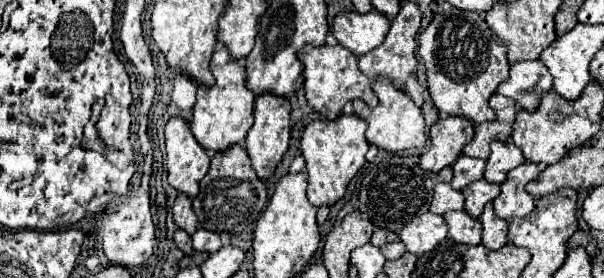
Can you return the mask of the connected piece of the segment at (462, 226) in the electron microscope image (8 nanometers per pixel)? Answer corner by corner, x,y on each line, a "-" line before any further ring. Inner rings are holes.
464,210
448,212
444,214
444,220
448,224
448,236
456,244
480,244
482,224
478,220
472,220

